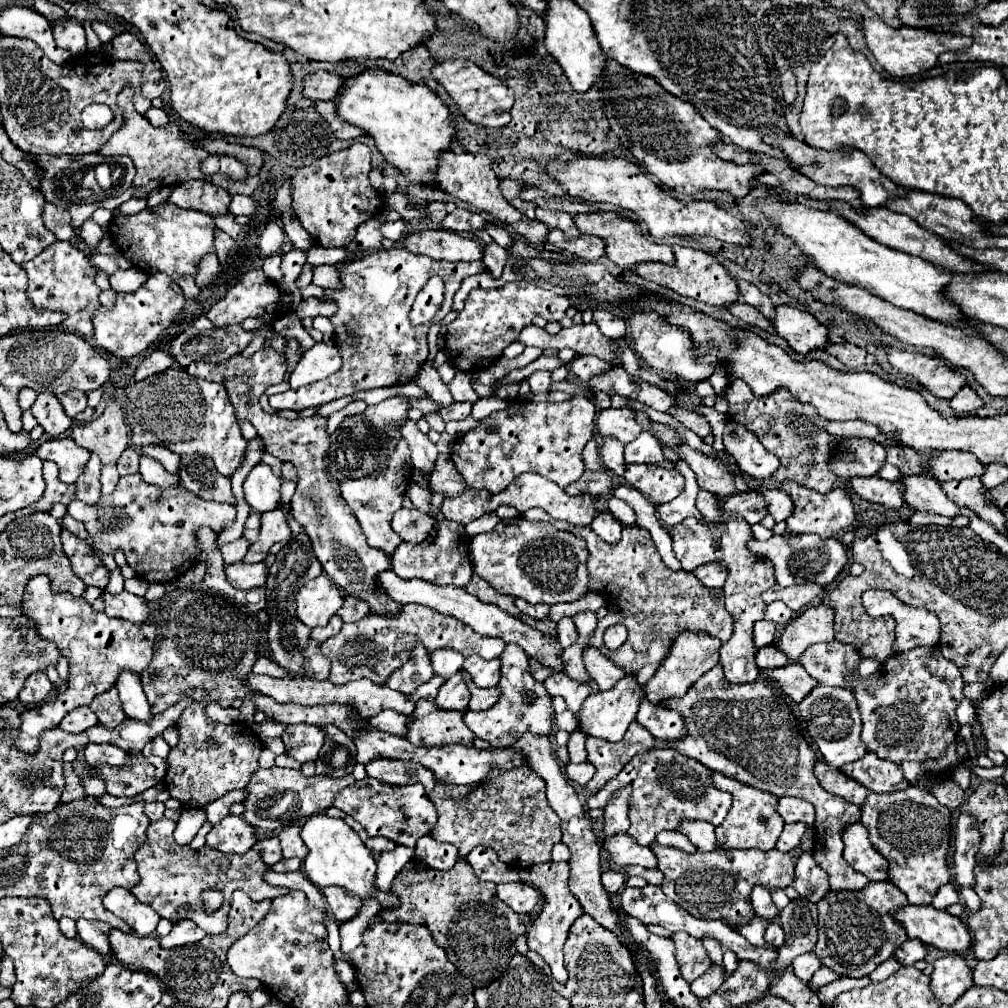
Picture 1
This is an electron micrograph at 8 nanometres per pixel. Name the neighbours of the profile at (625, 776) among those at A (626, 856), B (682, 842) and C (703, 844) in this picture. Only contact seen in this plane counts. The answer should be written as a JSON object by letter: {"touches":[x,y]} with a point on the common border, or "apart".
{"A":{"touches":[636,841]},"B":{"touches":[665,830]},"C":{"touches":[696,820]}}

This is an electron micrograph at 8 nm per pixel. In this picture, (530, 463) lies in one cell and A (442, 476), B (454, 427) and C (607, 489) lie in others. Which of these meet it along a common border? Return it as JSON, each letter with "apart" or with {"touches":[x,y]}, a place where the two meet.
{"A":{"touches":[458,471]},"B":{"touches":[474,427]},"C":{"touches":[583,463]}}

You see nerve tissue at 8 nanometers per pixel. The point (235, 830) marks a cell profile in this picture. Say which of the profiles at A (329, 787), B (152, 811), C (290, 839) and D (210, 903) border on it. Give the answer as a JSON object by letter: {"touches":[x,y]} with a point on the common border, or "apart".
{"A":{"touches":[249,823]},"B":"apart","C":"apart","D":"apart"}

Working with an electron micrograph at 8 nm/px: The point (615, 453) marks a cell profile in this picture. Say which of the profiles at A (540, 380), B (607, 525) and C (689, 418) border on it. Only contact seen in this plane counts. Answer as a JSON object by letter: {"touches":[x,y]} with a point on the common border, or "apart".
{"A":"apart","B":"apart","C":"apart"}

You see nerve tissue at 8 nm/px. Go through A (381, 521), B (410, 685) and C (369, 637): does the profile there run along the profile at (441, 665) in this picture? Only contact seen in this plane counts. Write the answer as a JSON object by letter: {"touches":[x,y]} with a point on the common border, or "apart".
{"A":"apart","B":{"touches":[431,664]},"C":{"touches":[449,649]}}

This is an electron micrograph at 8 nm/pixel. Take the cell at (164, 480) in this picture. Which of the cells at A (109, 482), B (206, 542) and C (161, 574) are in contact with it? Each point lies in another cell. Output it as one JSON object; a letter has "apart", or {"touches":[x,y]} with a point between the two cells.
{"A":"apart","B":"apart","C":{"touches":[155,484]}}

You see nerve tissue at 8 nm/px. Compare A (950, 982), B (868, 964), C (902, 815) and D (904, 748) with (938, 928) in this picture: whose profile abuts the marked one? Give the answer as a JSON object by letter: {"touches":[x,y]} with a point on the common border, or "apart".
{"A":{"touches":[953,953]},"B":{"touches":[899,921]},"C":{"touches":[919,904]},"D":"apart"}

